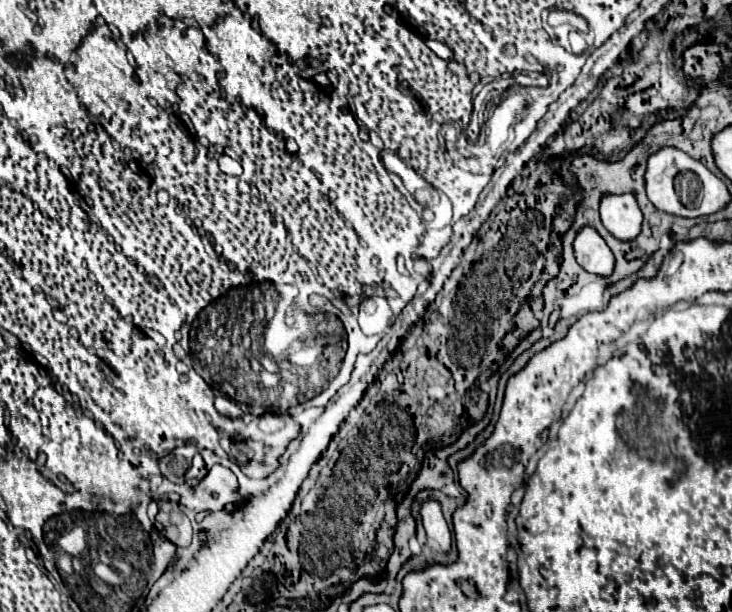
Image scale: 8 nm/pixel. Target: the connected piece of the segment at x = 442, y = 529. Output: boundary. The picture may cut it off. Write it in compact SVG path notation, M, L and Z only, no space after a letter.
M435 501L425 503L421 509L421 517L423 517L427 537L435 539L443 553L449 553L451 551L451 533L449 533L449 527L441 515L439 503L435 503Z

